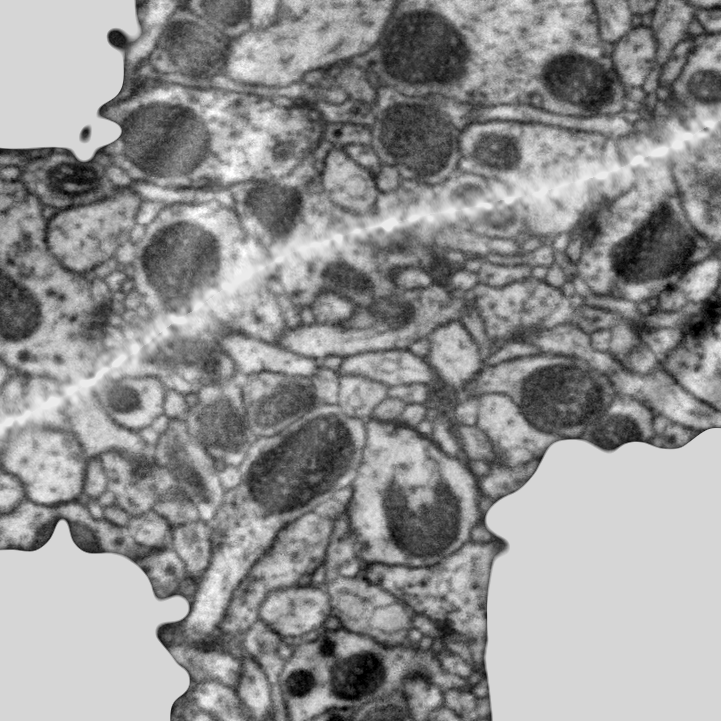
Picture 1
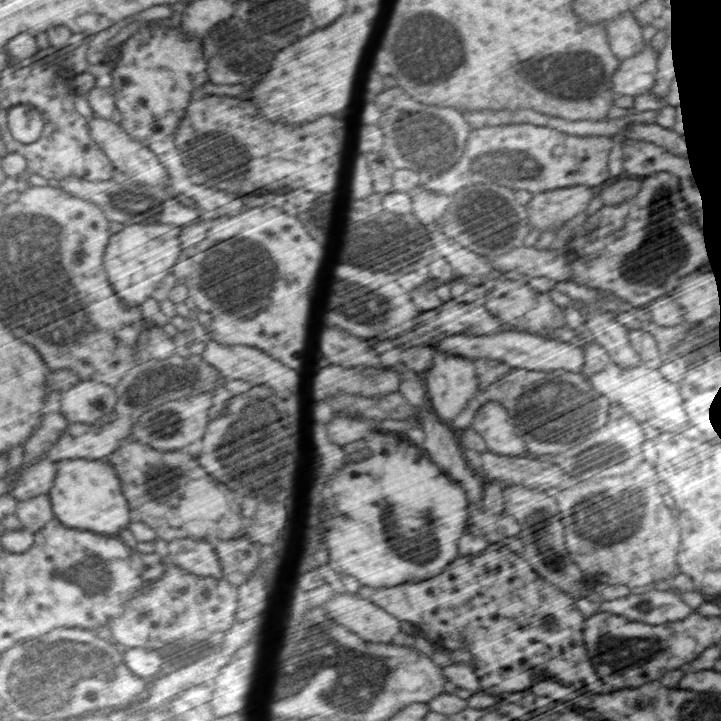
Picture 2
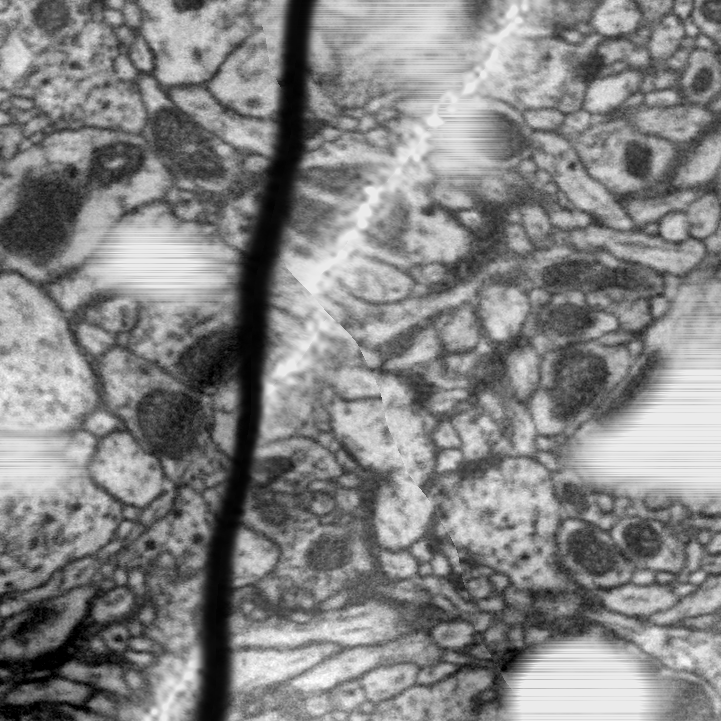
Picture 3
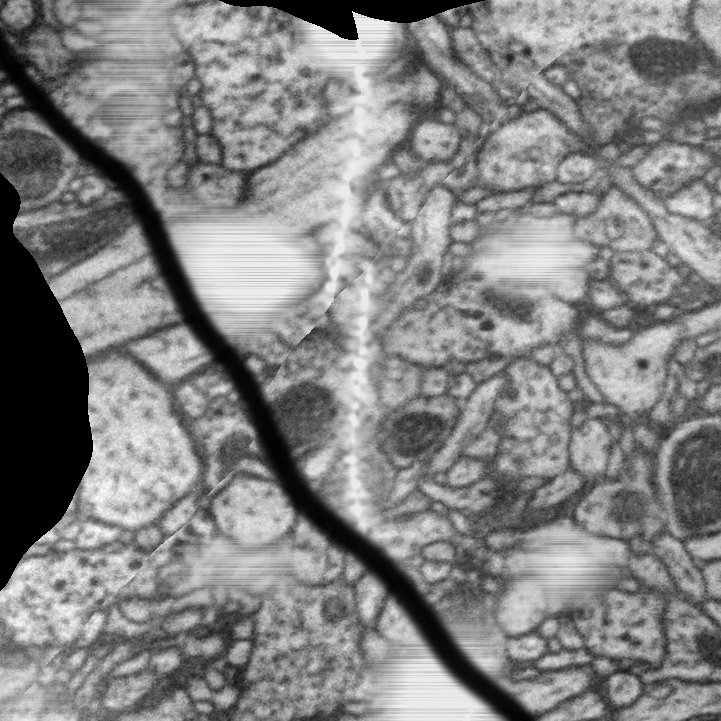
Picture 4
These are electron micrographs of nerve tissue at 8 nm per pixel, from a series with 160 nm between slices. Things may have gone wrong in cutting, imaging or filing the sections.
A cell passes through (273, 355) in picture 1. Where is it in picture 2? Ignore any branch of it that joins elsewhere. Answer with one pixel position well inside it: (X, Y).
(247, 364)

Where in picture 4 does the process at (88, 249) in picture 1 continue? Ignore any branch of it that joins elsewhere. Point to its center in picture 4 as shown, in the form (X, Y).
(176, 355)

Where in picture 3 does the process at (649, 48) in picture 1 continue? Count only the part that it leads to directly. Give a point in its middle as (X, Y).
(618, 16)

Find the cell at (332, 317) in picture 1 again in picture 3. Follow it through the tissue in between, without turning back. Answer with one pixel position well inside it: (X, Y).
(377, 282)

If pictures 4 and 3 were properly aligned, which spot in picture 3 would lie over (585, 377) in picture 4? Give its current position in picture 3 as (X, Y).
(449, 276)

